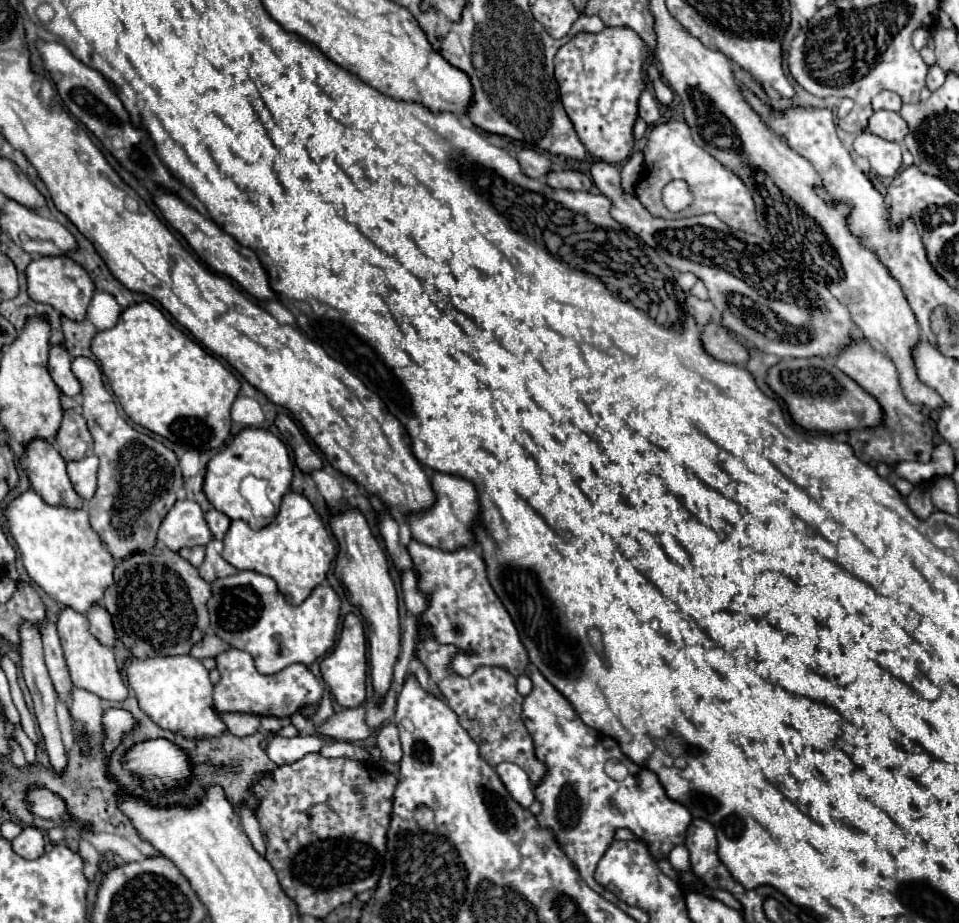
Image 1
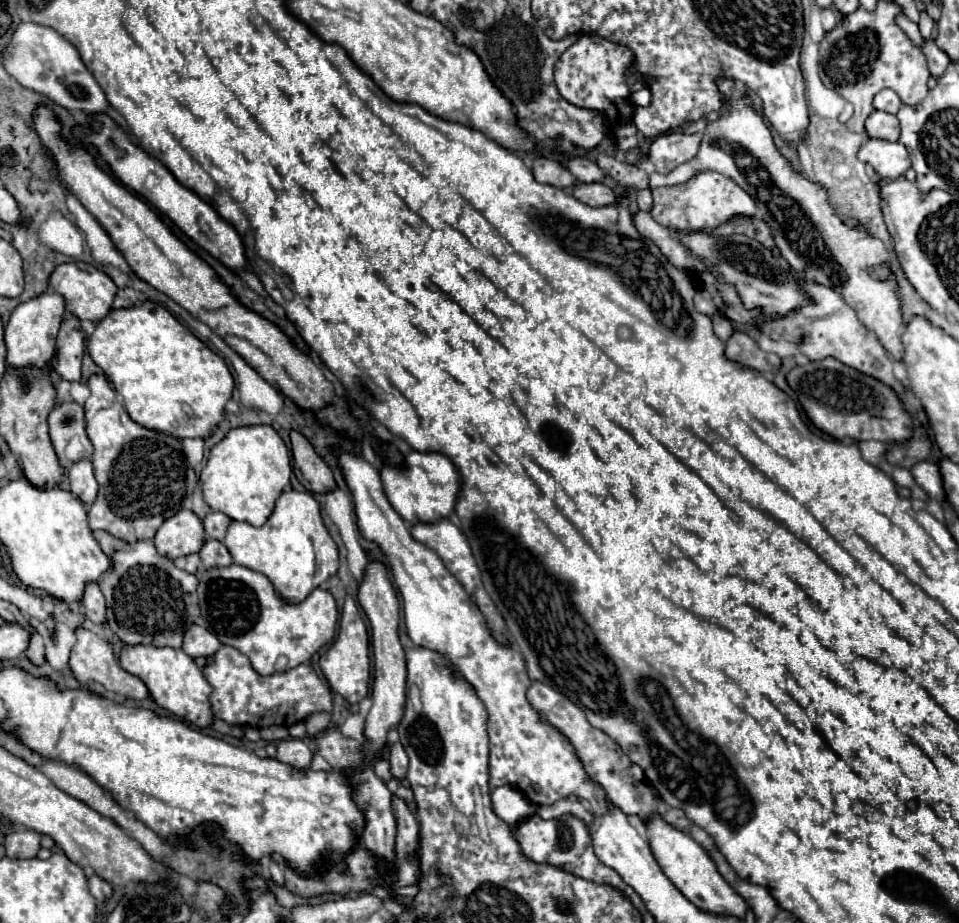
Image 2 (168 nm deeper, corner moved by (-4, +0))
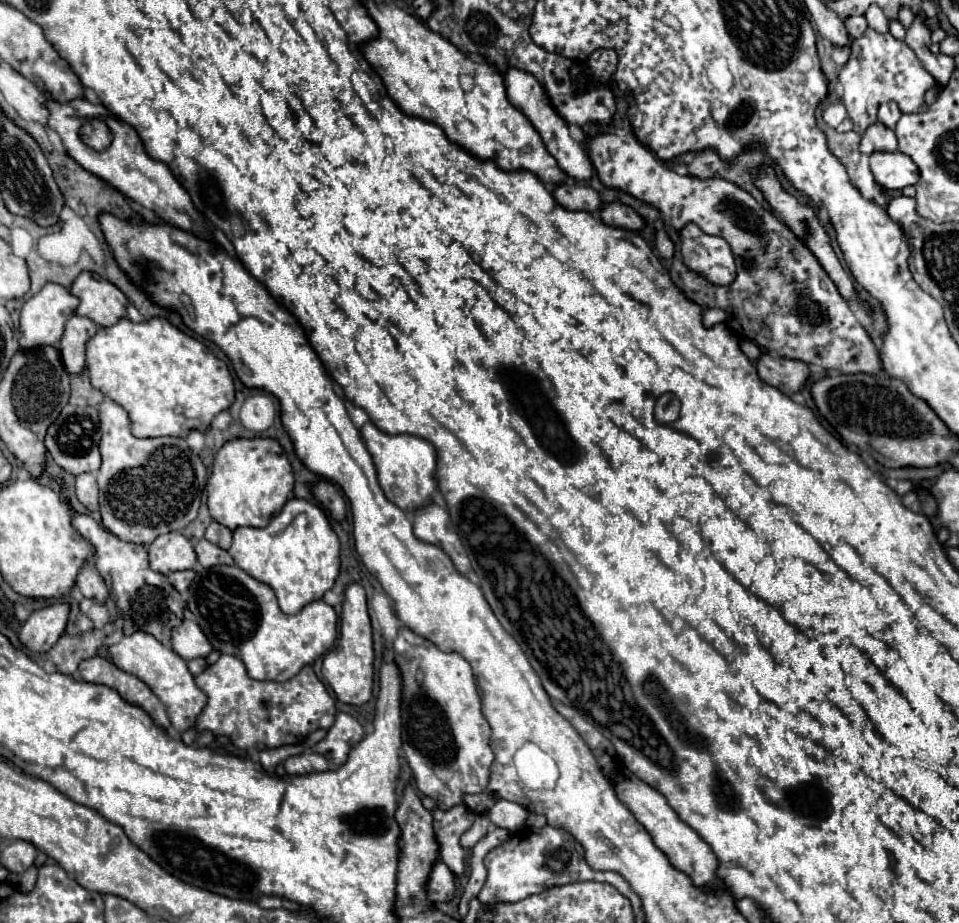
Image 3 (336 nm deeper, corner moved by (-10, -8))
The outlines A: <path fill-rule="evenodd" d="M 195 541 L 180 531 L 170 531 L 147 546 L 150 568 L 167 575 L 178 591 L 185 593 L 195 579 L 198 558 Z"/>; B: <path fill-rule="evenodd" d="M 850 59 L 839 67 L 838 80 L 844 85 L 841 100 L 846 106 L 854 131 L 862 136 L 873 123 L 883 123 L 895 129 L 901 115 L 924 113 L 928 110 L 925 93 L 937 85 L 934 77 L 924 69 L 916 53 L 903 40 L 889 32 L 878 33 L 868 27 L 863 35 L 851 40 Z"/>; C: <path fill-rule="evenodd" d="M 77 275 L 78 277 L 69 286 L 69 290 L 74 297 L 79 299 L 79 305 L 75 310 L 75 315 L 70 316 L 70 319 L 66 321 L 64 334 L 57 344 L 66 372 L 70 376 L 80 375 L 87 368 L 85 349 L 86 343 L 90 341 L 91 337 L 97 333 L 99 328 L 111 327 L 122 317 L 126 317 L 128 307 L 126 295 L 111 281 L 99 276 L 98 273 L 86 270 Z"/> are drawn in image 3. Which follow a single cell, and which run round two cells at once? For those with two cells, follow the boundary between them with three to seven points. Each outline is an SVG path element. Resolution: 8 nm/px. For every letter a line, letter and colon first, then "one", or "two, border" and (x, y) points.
A: two, border (196, 569), (192, 567), (176, 570), (167, 575)
B: two, border (903, 113), (893, 100), (887, 100), (878, 106), (876, 111), (877, 121)
C: two, border (75, 314), (87, 316), (99, 327)

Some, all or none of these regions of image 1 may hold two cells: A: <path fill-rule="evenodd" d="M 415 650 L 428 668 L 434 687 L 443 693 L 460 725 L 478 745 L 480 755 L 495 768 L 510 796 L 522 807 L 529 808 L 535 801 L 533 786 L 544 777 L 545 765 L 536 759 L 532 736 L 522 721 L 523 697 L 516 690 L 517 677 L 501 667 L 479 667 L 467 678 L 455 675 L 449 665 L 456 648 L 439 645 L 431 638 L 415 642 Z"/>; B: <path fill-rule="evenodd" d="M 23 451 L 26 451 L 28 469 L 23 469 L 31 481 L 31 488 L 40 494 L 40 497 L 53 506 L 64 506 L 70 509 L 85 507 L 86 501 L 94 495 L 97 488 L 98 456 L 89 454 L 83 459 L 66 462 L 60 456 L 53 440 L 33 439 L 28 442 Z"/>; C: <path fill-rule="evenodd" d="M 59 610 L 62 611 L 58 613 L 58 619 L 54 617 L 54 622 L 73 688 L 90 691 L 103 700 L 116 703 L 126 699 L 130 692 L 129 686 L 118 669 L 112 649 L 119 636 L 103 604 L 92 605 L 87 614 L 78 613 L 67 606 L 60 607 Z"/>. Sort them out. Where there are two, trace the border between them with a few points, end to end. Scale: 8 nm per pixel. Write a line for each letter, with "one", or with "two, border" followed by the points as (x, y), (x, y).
A: two, border (495, 768), (503, 761), (515, 762), (527, 774), (533, 785)
B: two, border (67, 462), (66, 471), (72, 488), (85, 501)
C: two, border (87, 614), (89, 631), (102, 644), (111, 648)

